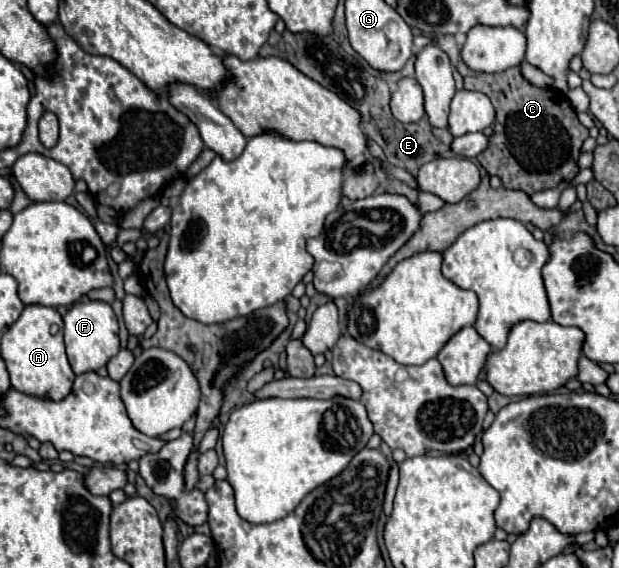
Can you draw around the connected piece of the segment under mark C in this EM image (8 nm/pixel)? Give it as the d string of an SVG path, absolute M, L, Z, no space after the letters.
M520 65L502 73L476 73L464 77L464 89L482 91L496 109L494 133L482 155L480 165L502 179L508 189L522 189L528 195L554 189L562 179L578 175L578 157L588 129L578 121L568 97L554 87L534 87L524 79Z

